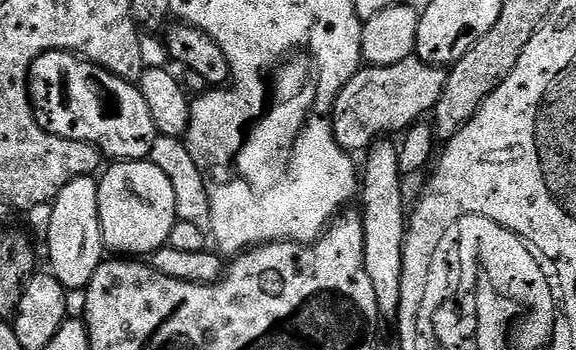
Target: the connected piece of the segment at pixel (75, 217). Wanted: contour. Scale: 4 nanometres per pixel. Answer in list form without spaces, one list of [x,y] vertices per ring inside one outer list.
[[[81,176],[52,201],[52,222],[44,233],[46,248],[50,251],[49,271],[67,290],[84,290],[92,282],[92,274],[102,265],[104,245],[100,210],[98,209],[98,180],[94,176]]]

